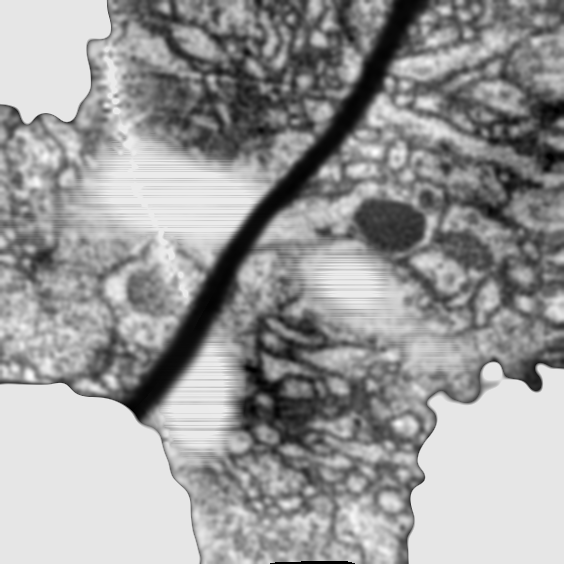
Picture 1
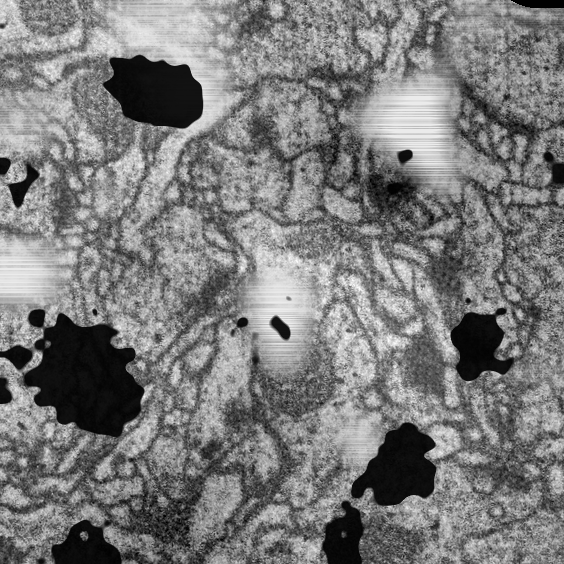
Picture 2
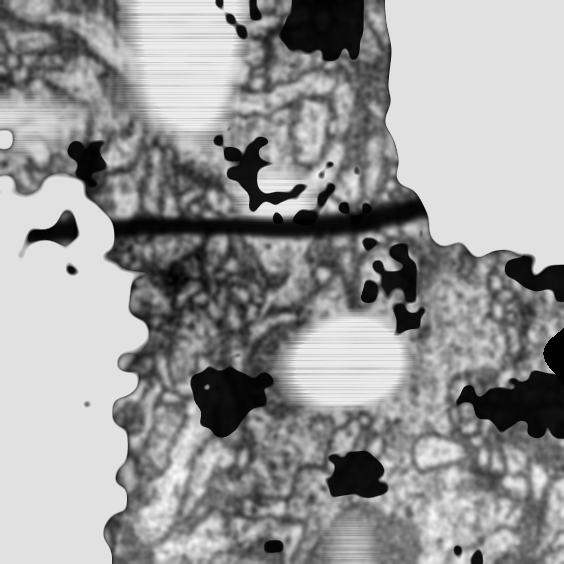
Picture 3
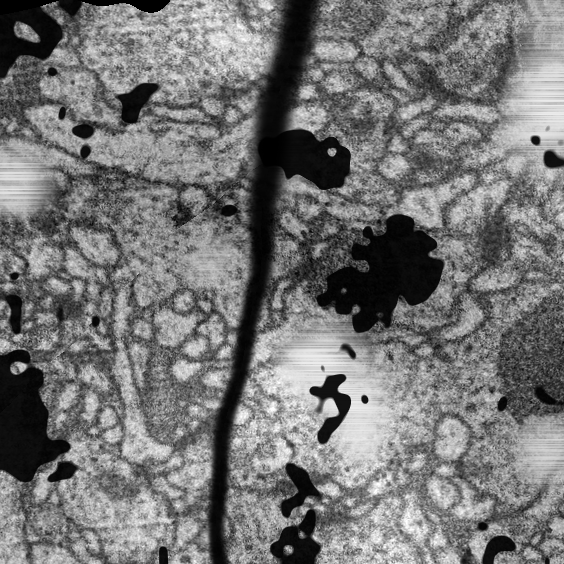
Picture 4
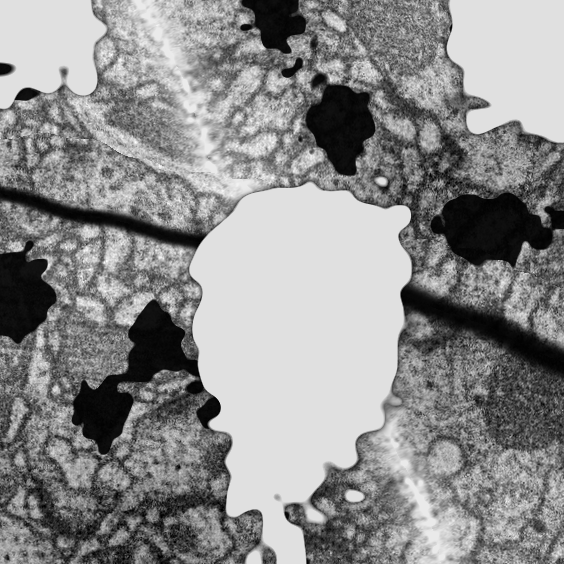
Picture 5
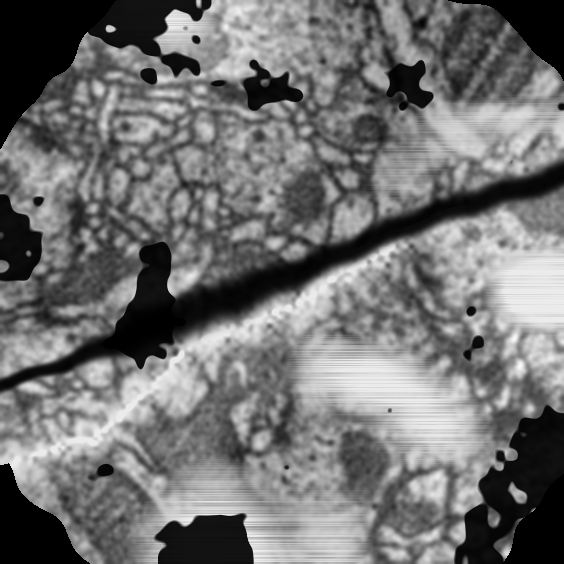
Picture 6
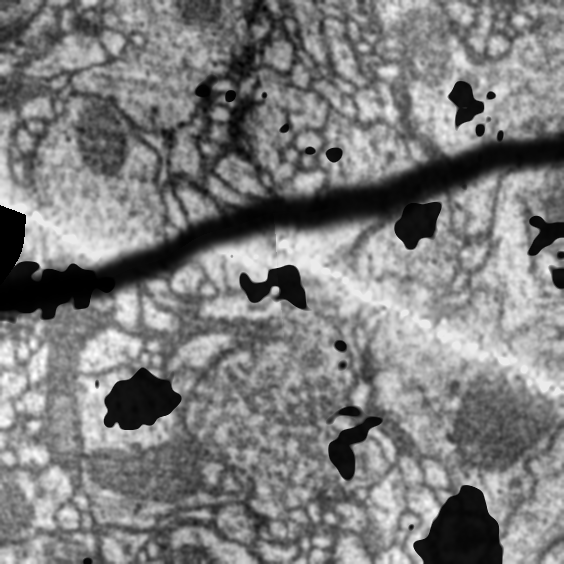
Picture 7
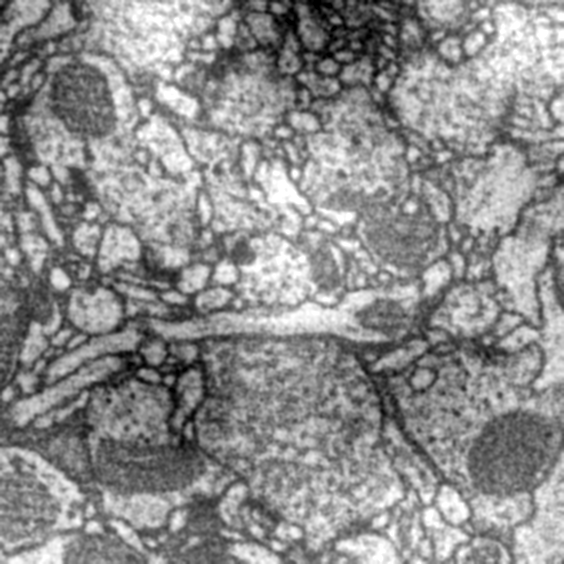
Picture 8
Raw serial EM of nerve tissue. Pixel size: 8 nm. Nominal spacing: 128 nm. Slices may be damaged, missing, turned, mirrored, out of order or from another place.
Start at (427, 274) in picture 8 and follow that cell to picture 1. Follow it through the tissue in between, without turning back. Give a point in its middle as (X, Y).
(398, 153)

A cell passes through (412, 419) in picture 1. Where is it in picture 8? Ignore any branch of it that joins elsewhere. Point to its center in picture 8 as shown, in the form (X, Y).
(454, 509)

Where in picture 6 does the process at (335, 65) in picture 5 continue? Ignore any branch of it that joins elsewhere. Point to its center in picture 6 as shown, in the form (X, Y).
(145, 129)

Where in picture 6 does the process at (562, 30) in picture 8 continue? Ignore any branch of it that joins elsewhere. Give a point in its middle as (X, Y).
(284, 18)

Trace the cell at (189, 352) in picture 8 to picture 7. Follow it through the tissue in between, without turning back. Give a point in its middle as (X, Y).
(152, 317)

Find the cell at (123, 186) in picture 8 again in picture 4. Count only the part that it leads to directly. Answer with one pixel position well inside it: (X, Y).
(183, 246)

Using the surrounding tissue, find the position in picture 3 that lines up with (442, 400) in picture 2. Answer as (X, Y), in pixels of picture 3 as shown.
(428, 406)

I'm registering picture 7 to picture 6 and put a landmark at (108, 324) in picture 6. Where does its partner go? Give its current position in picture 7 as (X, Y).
(164, 191)

